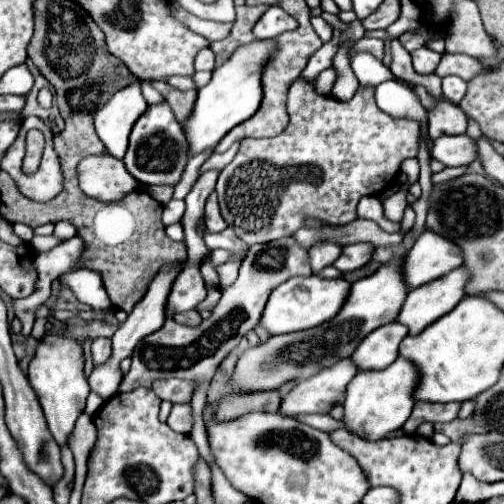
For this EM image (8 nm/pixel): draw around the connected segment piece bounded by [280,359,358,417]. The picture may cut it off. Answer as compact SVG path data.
M342 359L336 365L322 369L314 377L300 381L280 405L280 413L284 417L298 417L306 413L328 413L334 403L344 401L346 385L358 369L350 359Z

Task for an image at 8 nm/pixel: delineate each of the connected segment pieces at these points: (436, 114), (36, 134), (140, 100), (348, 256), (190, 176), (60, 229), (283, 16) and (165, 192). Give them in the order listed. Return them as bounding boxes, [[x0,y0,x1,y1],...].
[[428,99,466,137],[23,130,45,174],[96,83,148,157],[334,243,374,273],[174,149,213,199],[54,221,76,239],[254,7,298,39],[146,185,174,205]]

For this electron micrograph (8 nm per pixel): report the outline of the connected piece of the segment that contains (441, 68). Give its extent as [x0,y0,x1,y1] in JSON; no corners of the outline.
[436,53,486,81]

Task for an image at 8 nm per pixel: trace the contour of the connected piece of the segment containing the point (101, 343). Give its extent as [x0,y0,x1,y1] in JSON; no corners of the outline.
[92,337,112,365]

